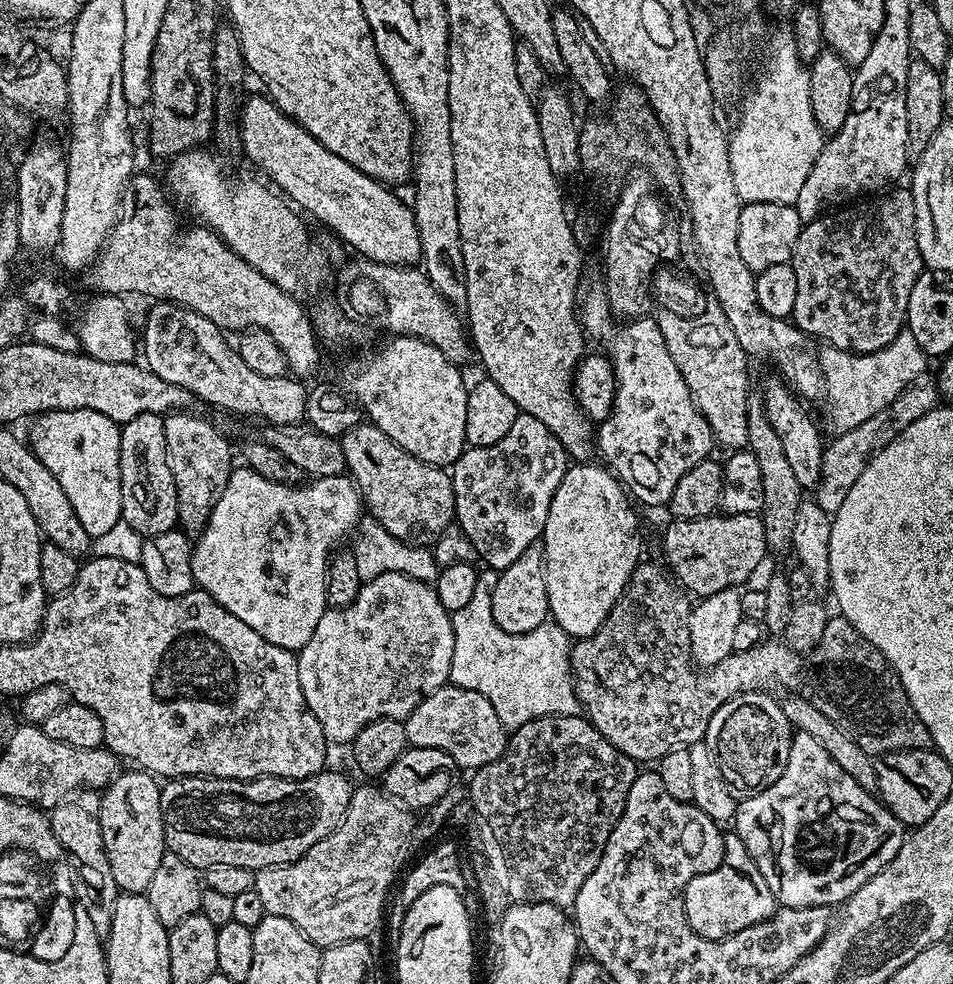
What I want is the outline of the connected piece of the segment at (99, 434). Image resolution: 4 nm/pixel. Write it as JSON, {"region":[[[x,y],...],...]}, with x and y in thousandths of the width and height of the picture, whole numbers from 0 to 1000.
{"region":[[[78,415],[64,419],[43,419],[33,428],[34,436],[27,442],[28,450],[35,459],[65,490],[65,498],[69,498],[69,506],[78,514],[78,522],[82,522],[86,535],[90,535],[90,543],[100,547],[103,543],[111,543],[128,526],[126,515],[128,514],[128,494],[126,493],[126,436],[127,432],[121,431],[111,421]]]}

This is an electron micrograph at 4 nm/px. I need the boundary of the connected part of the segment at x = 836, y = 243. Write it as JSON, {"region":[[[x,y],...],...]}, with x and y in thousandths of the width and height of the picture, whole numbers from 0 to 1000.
{"region":[[[944,190],[893,209],[878,210],[841,231],[829,265],[837,283],[837,299],[829,324],[848,342],[866,346],[866,351],[889,358],[916,358],[929,354],[943,337],[950,336],[955,295],[959,295],[959,287],[963,287],[972,269],[963,254],[959,201],[952,190]]]}

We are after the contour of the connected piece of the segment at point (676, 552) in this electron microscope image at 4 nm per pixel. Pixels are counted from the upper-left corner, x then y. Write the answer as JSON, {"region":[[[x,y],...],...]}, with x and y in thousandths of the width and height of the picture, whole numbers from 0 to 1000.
{"region":[[[748,522],[727,528],[706,527],[704,532],[697,541],[700,576],[714,597],[730,608],[753,604],[753,600],[775,599],[784,595],[784,589],[796,579],[802,565],[807,564],[802,529],[796,523]]]}

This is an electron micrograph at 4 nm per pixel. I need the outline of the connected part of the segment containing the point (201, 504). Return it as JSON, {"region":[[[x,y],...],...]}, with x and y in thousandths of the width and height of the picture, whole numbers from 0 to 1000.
{"region":[[[190,417],[173,422],[172,436],[174,437],[174,470],[178,470],[178,482],[183,482],[183,498],[187,502],[188,536],[198,543],[210,543],[217,537],[220,522],[225,514],[229,514],[229,506],[233,506],[233,498],[237,498],[237,490],[241,490],[246,468],[238,445],[220,428],[213,427],[204,420],[205,418],[201,417]]]}

